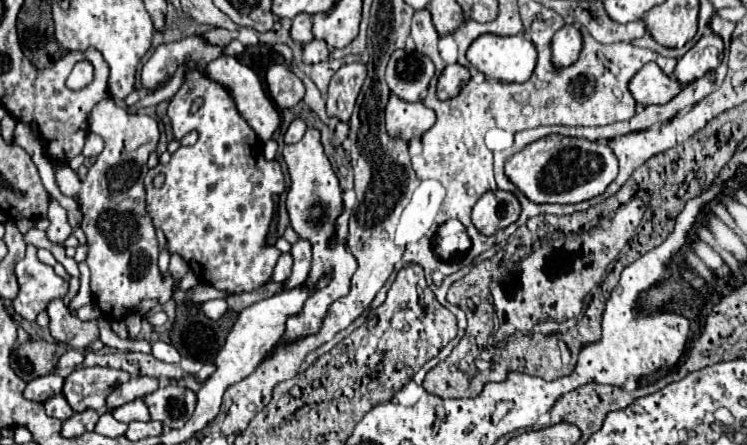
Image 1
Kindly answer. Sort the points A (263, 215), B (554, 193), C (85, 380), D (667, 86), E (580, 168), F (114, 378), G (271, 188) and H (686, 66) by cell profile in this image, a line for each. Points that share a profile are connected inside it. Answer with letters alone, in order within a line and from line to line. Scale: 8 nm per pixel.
A G
B E
C F
D
H

